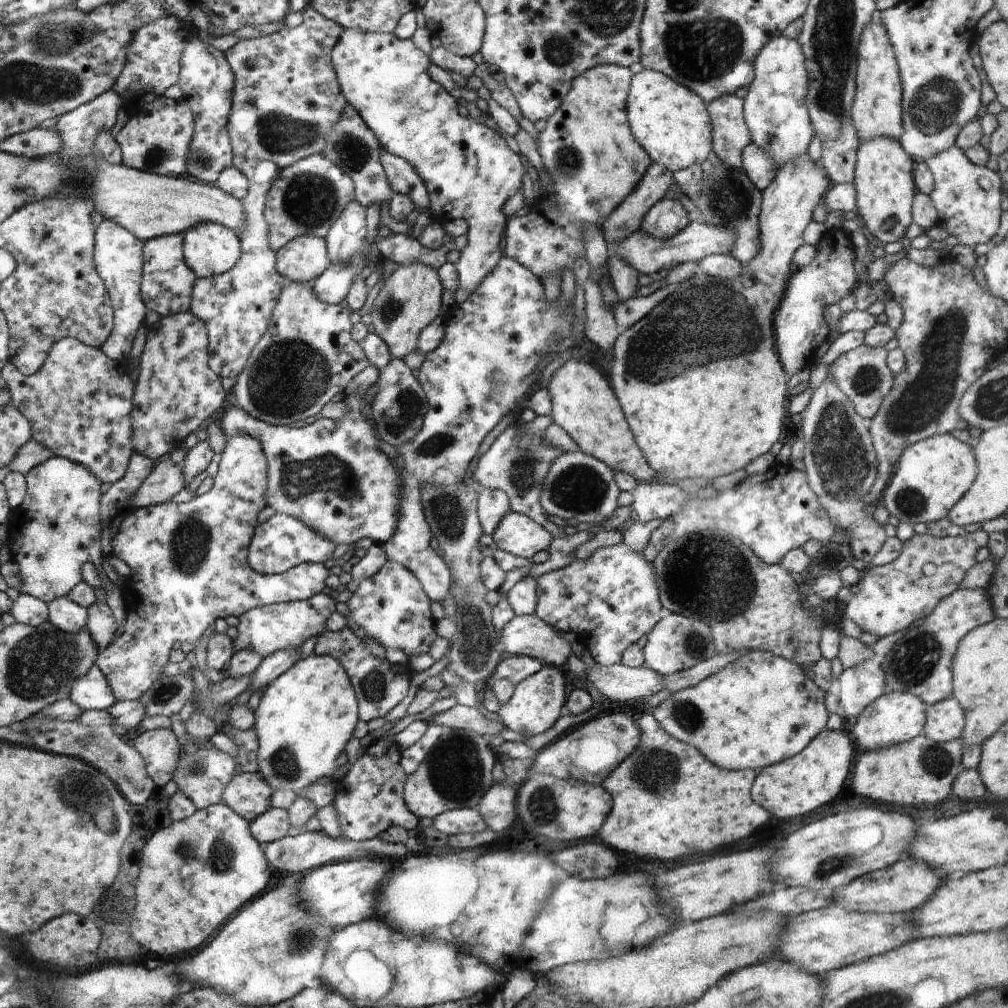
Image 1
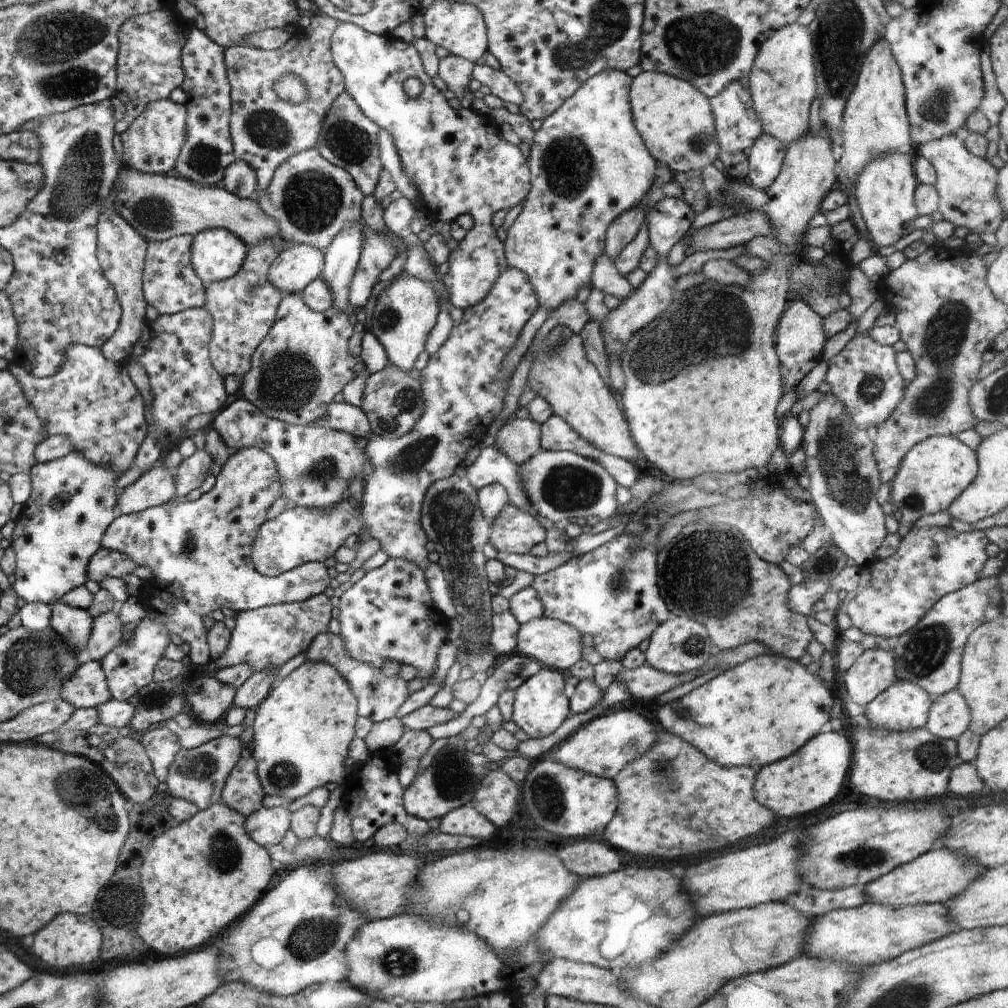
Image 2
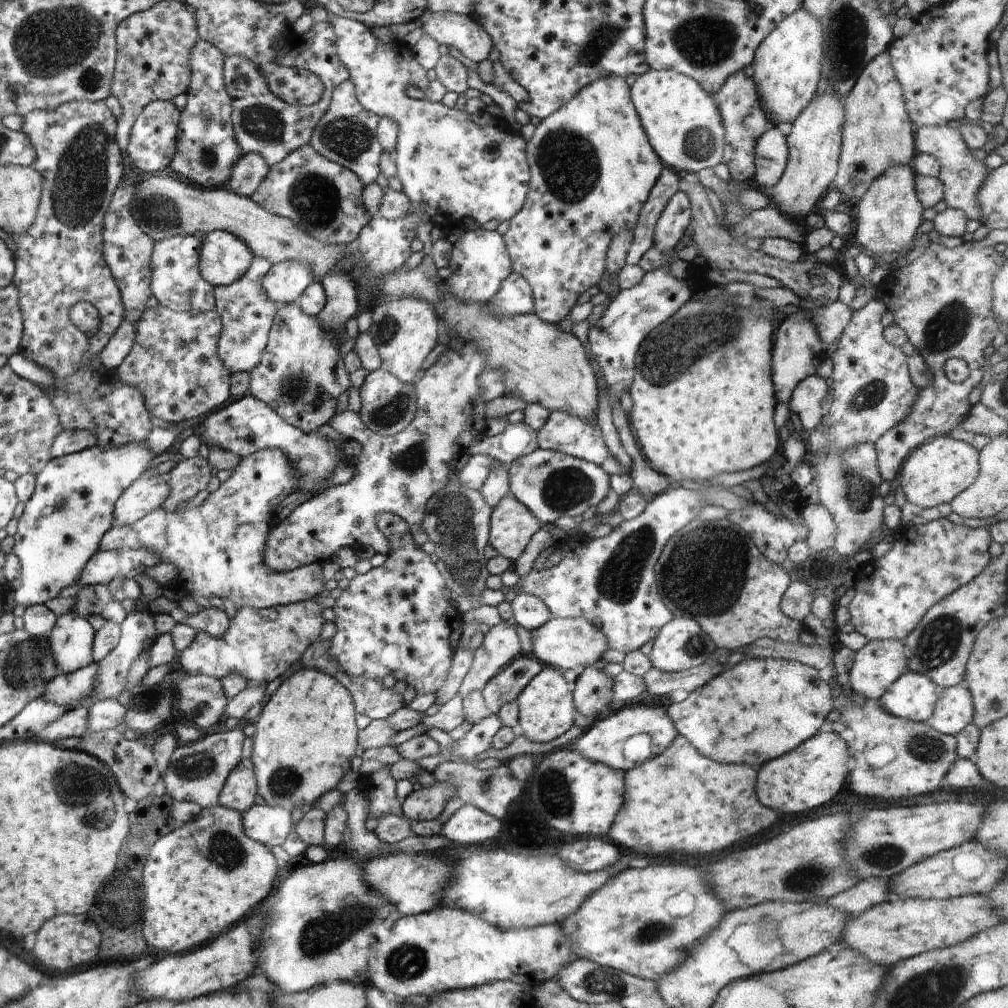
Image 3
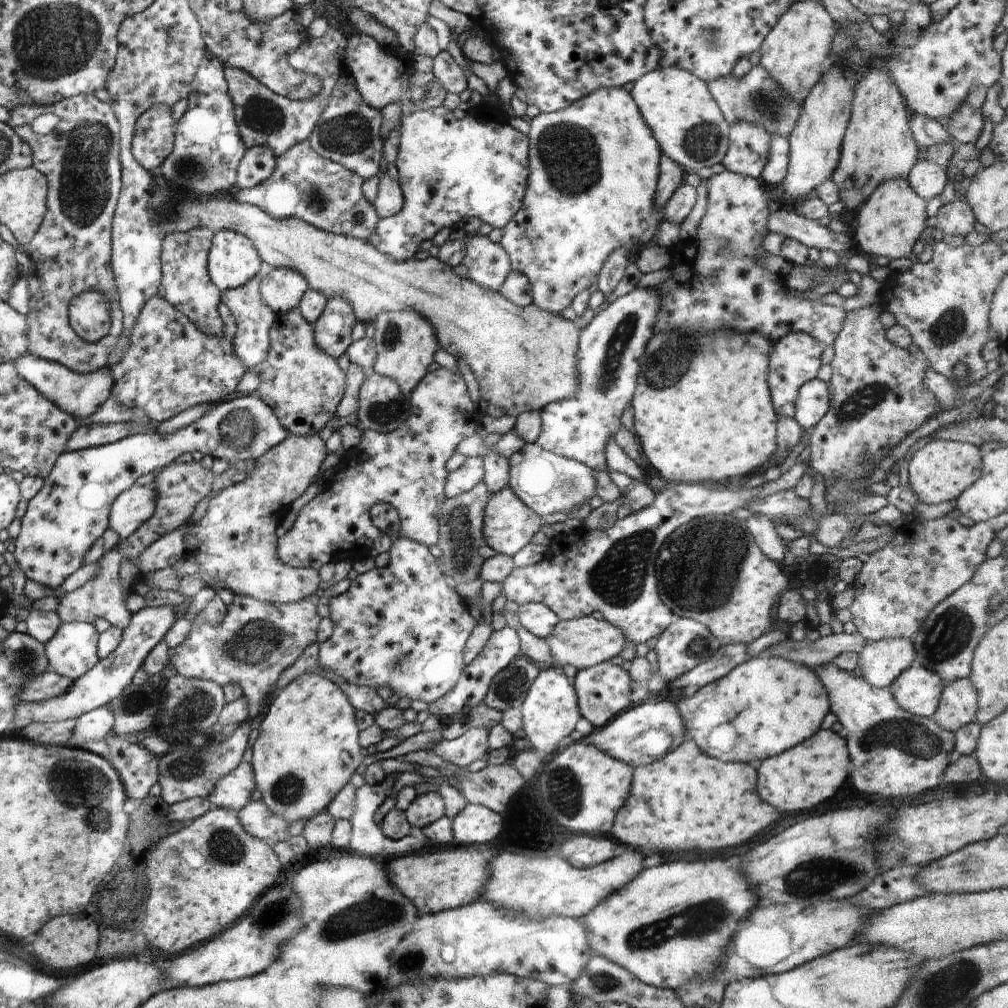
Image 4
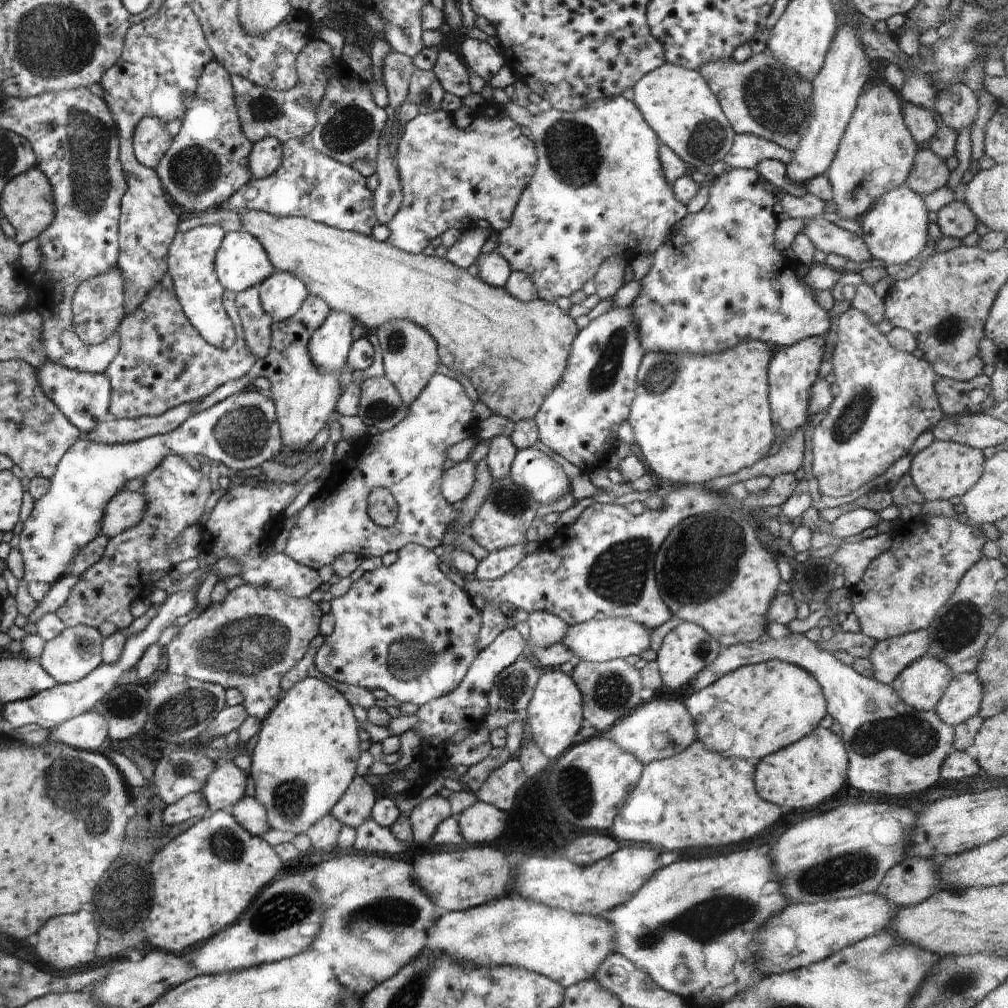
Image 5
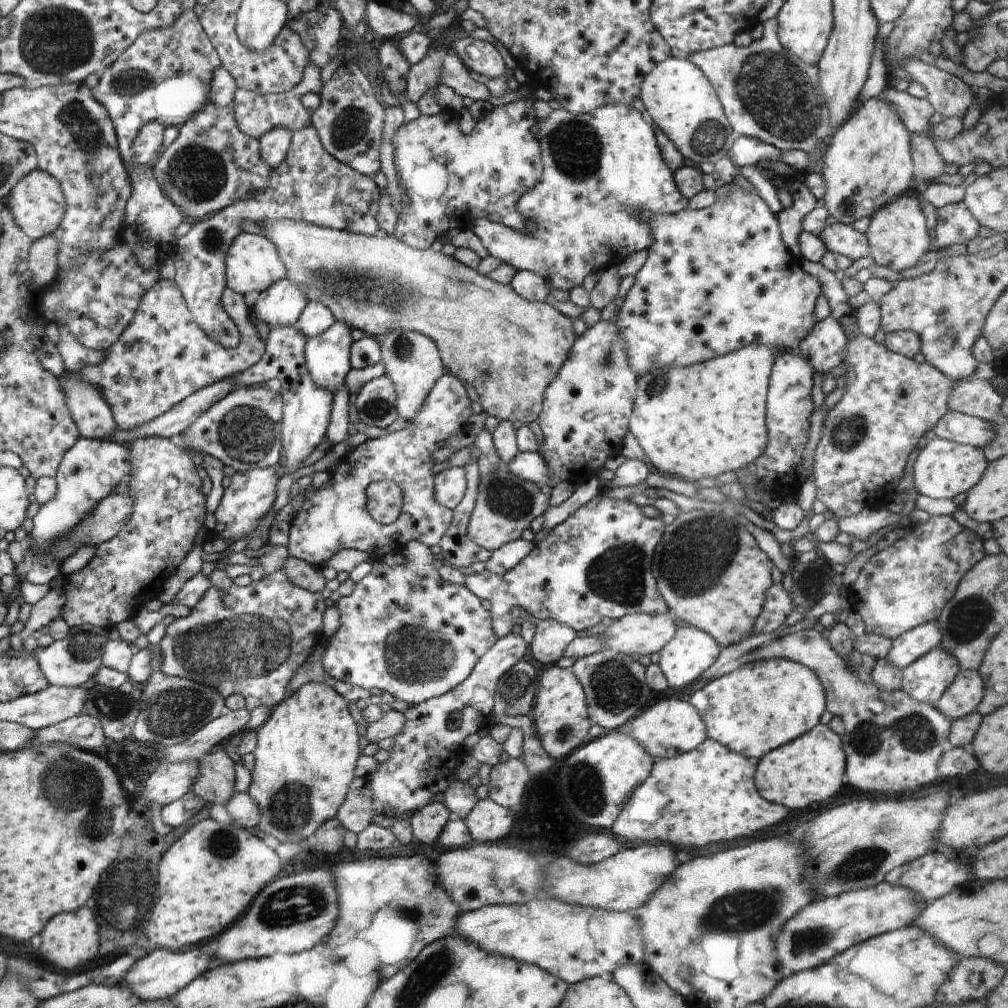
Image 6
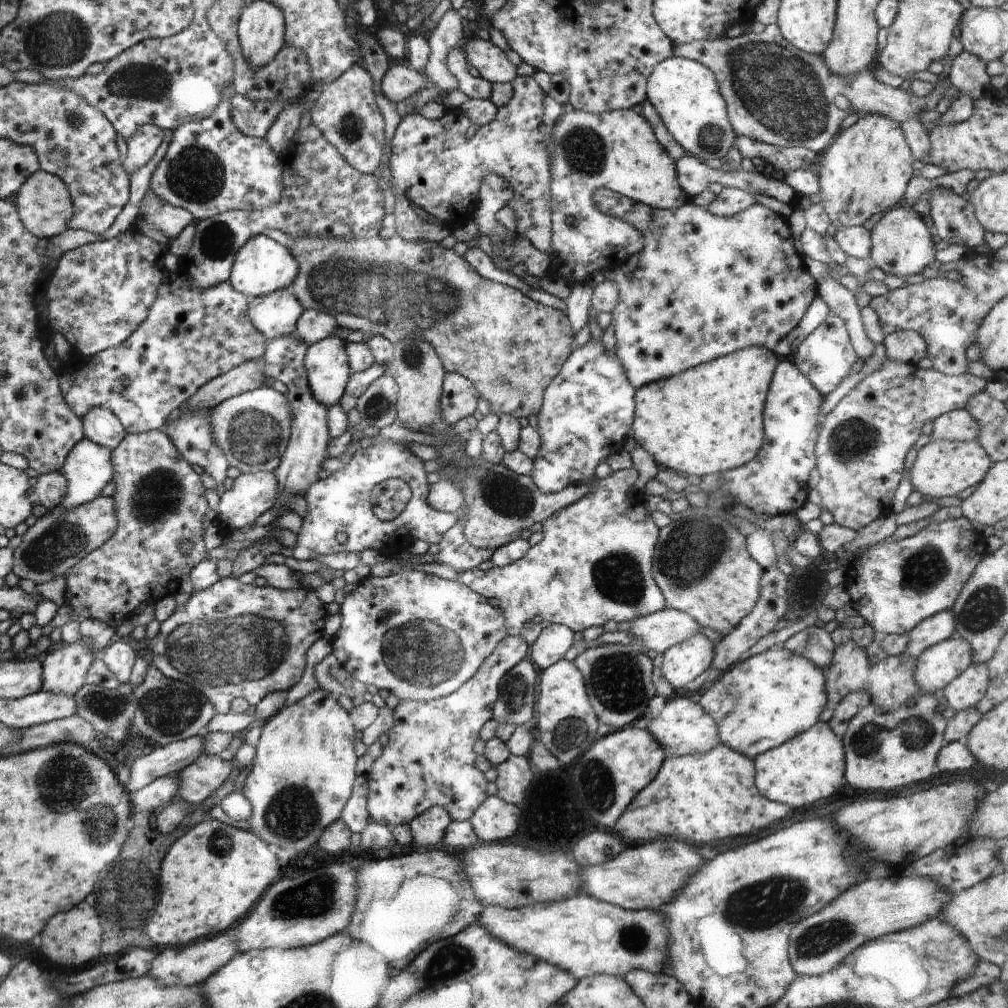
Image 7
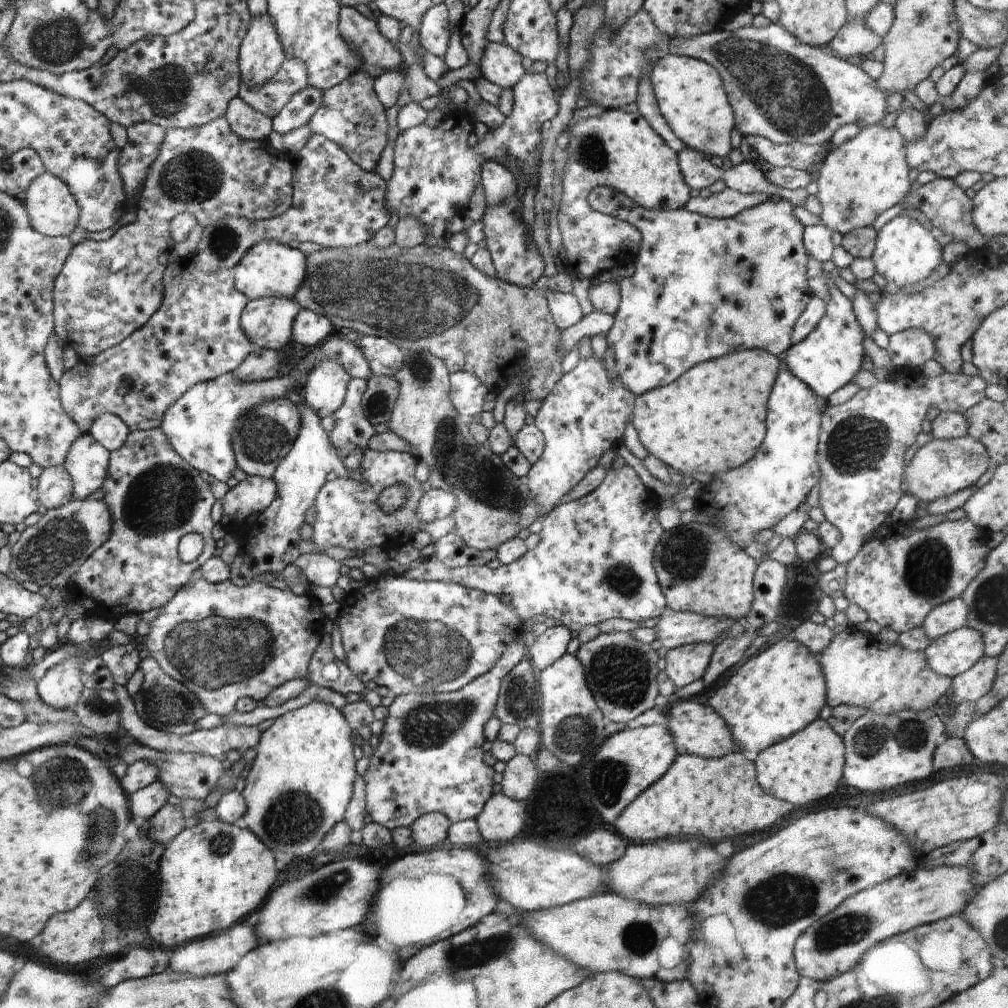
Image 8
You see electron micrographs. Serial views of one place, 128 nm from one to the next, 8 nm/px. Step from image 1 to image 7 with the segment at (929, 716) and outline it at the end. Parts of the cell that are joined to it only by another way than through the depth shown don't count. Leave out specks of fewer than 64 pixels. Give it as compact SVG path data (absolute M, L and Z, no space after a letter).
M972 664L944 688L941 692L943 695L941 703L956 710L956 713L977 707L986 693L988 680L989 675L985 664Z

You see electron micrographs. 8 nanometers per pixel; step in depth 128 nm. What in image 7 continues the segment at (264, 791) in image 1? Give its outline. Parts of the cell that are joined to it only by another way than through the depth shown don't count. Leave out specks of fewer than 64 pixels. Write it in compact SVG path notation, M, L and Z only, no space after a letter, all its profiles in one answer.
M202 753L187 768L178 772L178 796L192 806L206 803L207 799L222 787L234 767L218 755Z

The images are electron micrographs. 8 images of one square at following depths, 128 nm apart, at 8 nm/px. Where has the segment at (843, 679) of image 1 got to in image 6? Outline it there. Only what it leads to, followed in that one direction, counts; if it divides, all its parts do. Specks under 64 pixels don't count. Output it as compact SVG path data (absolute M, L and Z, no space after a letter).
M937 621L920 624L894 639L885 660L902 670L933 648L938 648L940 642L942 632Z

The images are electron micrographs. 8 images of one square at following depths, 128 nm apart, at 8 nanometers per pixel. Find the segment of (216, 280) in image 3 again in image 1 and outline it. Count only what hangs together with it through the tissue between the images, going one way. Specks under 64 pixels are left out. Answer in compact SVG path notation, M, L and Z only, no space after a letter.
M202 222L183 232L183 255L196 278L228 272L242 256L240 240L229 228Z

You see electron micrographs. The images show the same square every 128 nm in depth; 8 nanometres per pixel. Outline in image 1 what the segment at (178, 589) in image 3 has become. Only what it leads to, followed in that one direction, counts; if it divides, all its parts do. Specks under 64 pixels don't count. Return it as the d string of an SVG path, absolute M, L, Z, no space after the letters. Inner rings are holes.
M236 434L232 438L227 438L226 446L224 446L224 452L217 458L219 462L218 473L214 479L214 484L210 491L192 498L186 503L174 503L169 501L168 503L160 503L149 507L138 507L133 511L133 514L126 516L118 528L117 534L114 538L110 538L110 546L112 546L112 556L121 558L130 566L130 575L126 578L126 586L130 590L130 596L125 596L125 602L128 606L127 615L124 623L124 630L122 634L118 636L117 640L106 647L104 650L99 651L98 660L95 664L108 678L109 684L113 687L114 696L118 701L123 700L136 700L140 699L142 695L163 675L164 666L169 662L170 652L173 649L172 646L176 642L183 643L187 648L196 645L196 641L204 634L204 630L208 628L218 618L228 618L228 616L239 616L243 612L250 609L270 606L276 603L289 603L292 601L308 600L315 594L322 593L325 587L326 579L330 576L329 569L326 569L323 564L297 564L287 570L286 572L277 575L267 575L256 572L248 562L249 546L258 522L258 514L267 506L266 502L266 489L268 484L268 463L262 450L262 444L260 440L252 438L244 434ZM245 648L232 656L226 670L216 670L206 664L202 672L209 684L212 685L227 677L239 678L241 676L250 675L258 668L262 660L263 657L254 651L254 649Z

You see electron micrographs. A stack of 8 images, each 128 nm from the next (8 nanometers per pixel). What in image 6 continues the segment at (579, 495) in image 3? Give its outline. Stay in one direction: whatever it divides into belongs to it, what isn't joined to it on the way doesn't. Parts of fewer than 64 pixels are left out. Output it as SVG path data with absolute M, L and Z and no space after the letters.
M519 450L507 467L518 478L530 480L530 482L538 484L538 487L542 490L547 491L548 484L550 484L550 468L546 468L546 462L542 460L542 456L538 454L538 451Z

